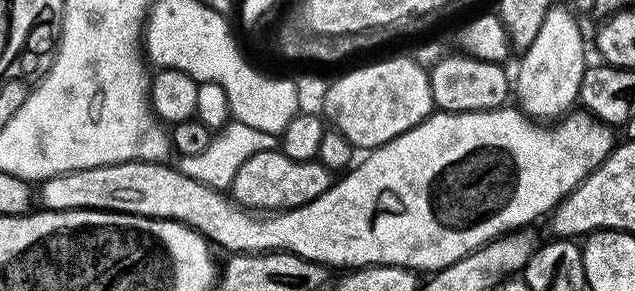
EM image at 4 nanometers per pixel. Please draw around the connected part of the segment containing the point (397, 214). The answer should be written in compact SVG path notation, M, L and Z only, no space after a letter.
M504 105L500 109L486 109L483 112L443 112L435 111L428 115L420 124L383 143L377 149L370 149L364 154L365 157L356 162L344 174L342 179L334 180L329 186L328 191L319 195L306 205L300 205L294 209L284 211L273 211L268 215L258 215L256 212L241 208L232 196L226 195L222 190L213 189L204 185L203 182L189 178L187 175L169 163L160 161L124 161L114 165L100 165L90 169L76 169L70 173L60 173L54 177L46 177L39 185L39 205L42 210L52 211L55 209L98 209L108 213L126 213L127 215L139 215L140 217L154 217L164 221L177 221L180 225L191 227L197 233L201 234L206 241L214 246L222 245L223 248L229 249L230 254L234 253L294 253L299 255L305 261L314 261L326 267L333 265L349 265L350 270L361 269L368 265L398 265L399 268L409 268L416 272L434 273L443 267L454 265L459 259L466 257L467 254L473 253L474 250L480 249L487 242L493 241L497 237L505 236L506 233L516 232L526 228L527 224L537 220L539 217L548 216L553 209L561 204L562 201L575 190L582 180L589 174L593 173L610 156L615 148L617 139L613 137L614 130L590 116L588 112L582 109L574 110L565 115L556 125L545 126L536 120L524 115L521 109L513 105Z

